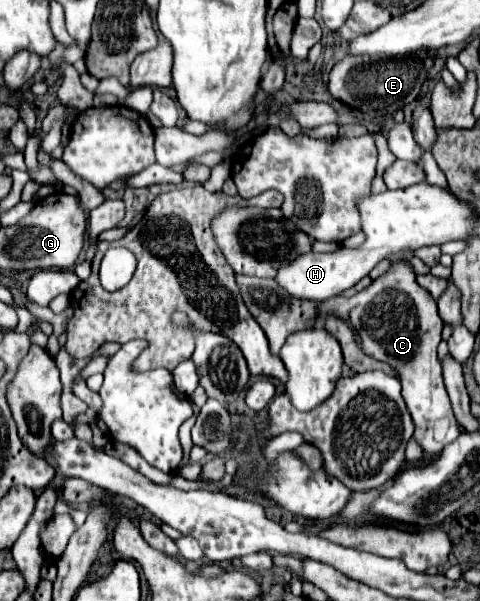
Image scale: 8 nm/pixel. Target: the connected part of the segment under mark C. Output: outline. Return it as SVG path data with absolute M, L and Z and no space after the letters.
M394 264L388 274L376 278L372 286L352 298L338 296L332 298L332 302L322 302L320 318L324 318L328 312L334 312L352 326L364 354L390 364L398 372L402 396L416 424L414 438L424 452L438 454L446 444L460 436L460 426L454 418L452 404L442 382L442 364L436 358L444 324L438 316L434 298L430 298L430 294L418 286L416 274L408 264Z

